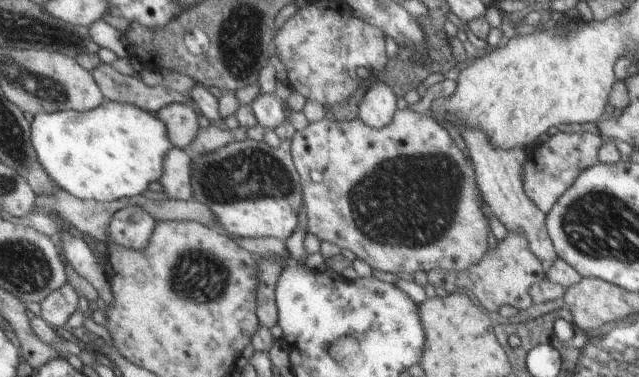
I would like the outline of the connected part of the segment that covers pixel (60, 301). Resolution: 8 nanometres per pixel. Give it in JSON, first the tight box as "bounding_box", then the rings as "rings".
{"bounding_box":[41,282,79,326],"rings":[[[69,282],[57,292],[52,292],[41,305],[41,317],[51,326],[64,326],[71,315],[77,311],[79,296]]]}

